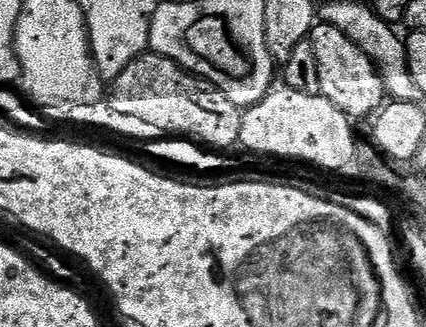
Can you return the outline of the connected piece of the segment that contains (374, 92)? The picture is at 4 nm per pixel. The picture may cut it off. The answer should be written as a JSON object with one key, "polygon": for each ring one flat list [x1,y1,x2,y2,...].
{"polygon":[[317,23,312,26,310,40,318,58,320,96,330,99,330,103,334,103,334,107,338,107,338,111,345,113,349,119,371,118,386,101,384,84,376,64,353,41,346,39,338,27]]}

